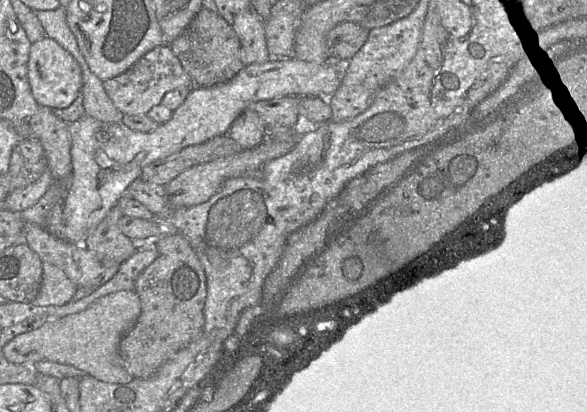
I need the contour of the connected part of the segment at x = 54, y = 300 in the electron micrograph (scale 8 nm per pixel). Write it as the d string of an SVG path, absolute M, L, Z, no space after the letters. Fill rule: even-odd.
M42 263L42 279L37 296L33 300L36 306L63 306L69 303L77 290L76 284L55 265Z

